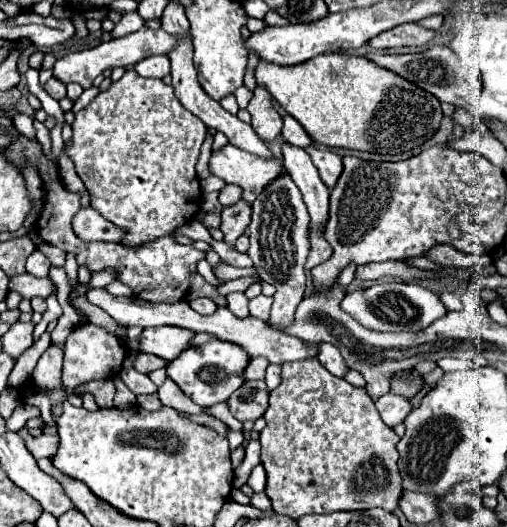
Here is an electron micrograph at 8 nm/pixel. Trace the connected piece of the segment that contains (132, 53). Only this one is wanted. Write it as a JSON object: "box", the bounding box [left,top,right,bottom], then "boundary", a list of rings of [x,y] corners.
{"box":[55,27,175,89],"boundary":[[[141,27],[139,31],[119,37],[119,39],[111,39],[107,43],[99,43],[93,49],[83,49],[83,51],[73,51],[67,53],[65,57],[55,61],[55,77],[61,83],[79,83],[83,89],[91,87],[93,79],[97,75],[101,75],[107,69],[115,69],[115,67],[127,67],[127,65],[135,65],[141,59],[149,57],[149,55],[167,55],[167,51],[171,51],[171,47],[175,45],[175,37],[167,35],[163,29],[149,29],[149,27]]]}

